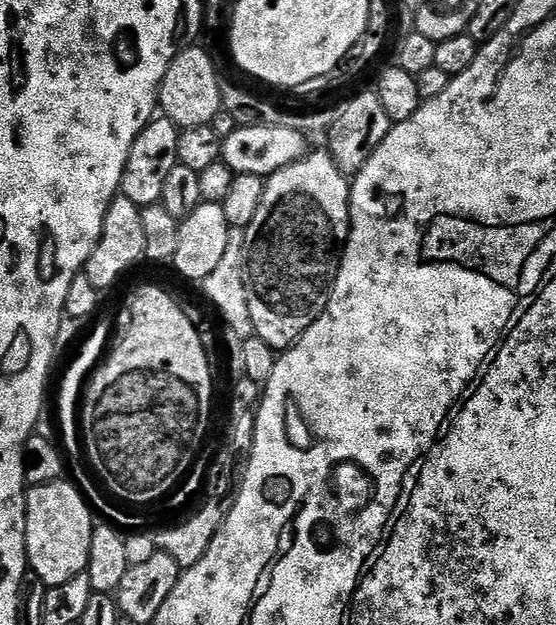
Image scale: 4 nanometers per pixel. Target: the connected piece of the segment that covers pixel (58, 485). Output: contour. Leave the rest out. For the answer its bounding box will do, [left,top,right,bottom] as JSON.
[26,479,96,588]

